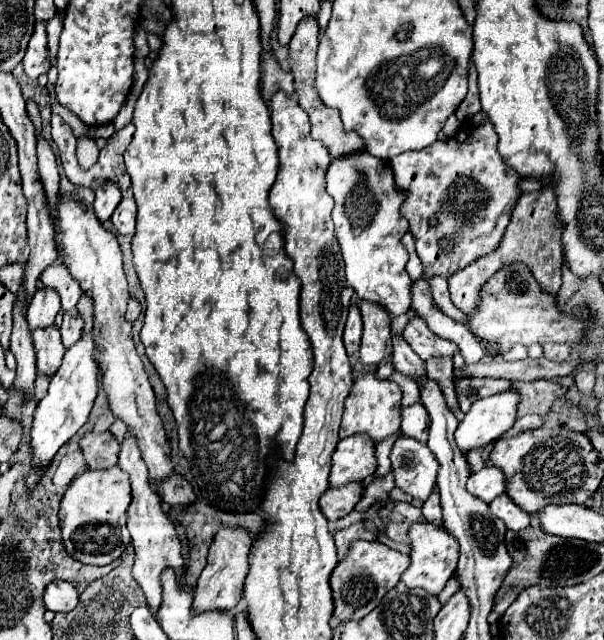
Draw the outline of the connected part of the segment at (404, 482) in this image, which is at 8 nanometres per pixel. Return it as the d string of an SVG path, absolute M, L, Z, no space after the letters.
M398 436L392 446L390 460L396 486L414 500L428 500L428 496L436 490L440 466L428 446L406 436Z

